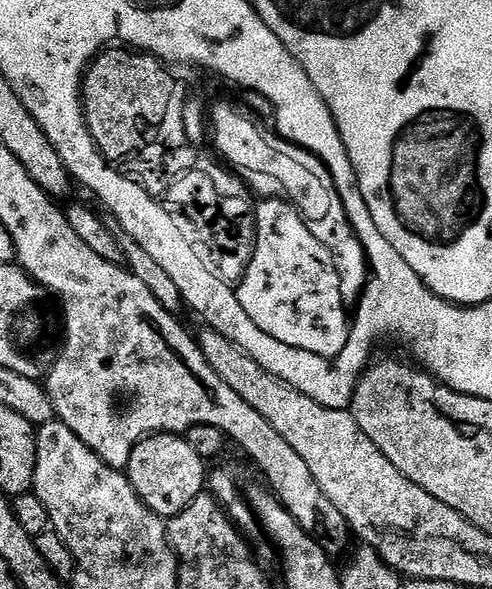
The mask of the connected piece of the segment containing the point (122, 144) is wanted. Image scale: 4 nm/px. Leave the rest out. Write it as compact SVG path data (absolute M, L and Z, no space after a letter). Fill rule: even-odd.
M108 48L89 63L81 83L81 102L100 155L113 164L139 153L161 124L176 83L159 59L128 48Z

